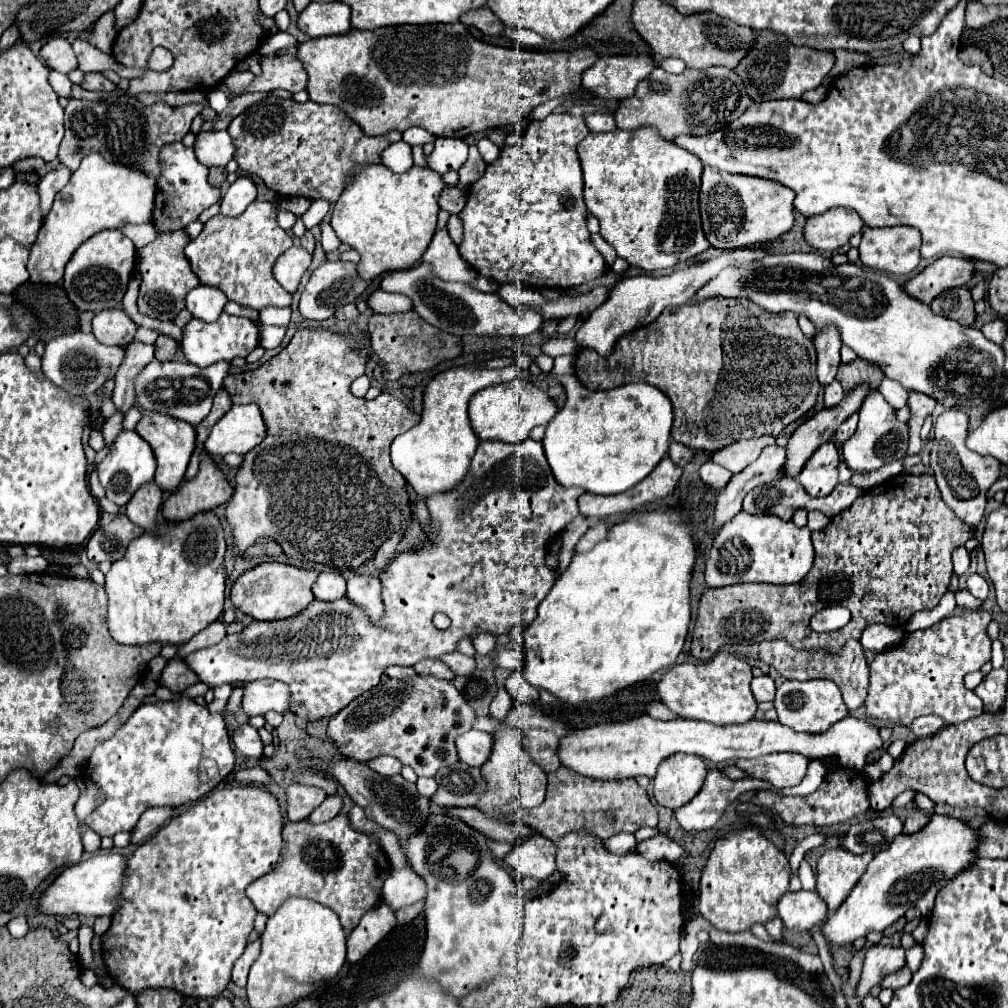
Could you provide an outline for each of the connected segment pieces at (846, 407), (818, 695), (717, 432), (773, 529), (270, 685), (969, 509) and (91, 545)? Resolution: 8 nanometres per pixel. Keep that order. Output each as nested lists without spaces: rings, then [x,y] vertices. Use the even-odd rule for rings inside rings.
[[[859,385],[855,391],[845,395],[841,405],[815,413],[811,419],[807,419],[791,435],[791,439],[787,443],[787,461],[785,461],[785,467],[783,467],[785,477],[797,477],[799,475],[799,471],[803,469],[807,459],[825,441],[831,441],[835,437],[835,431],[839,429],[839,425],[861,407],[867,393],[869,393],[869,387]]]
[[[811,679],[811,681],[785,681],[777,687],[775,709],[779,715],[779,723],[791,727],[797,733],[823,733],[833,723],[849,715],[849,709],[841,697],[839,687],[835,687],[829,679]]]
[[[709,299],[709,301],[703,301],[699,305],[681,305],[681,307],[667,307],[655,323],[647,325],[647,327],[641,327],[639,331],[633,331],[633,333],[627,333],[623,335],[613,353],[609,357],[601,357],[597,355],[595,351],[591,349],[581,349],[581,353],[577,353],[575,357],[575,377],[591,391],[605,391],[605,389],[615,389],[619,385],[627,385],[627,383],[635,383],[635,381],[645,381],[653,387],[657,387],[659,391],[663,391],[671,403],[673,403],[673,413],[675,413],[675,419],[673,419],[673,431],[671,431],[671,437],[677,441],[677,443],[683,443],[691,449],[701,449],[701,451],[719,451],[723,449],[725,445],[729,443],[735,443],[743,437],[761,437],[761,435],[771,435],[771,437],[779,437],[779,433],[795,423],[797,419],[805,417],[817,403],[817,395],[819,395],[819,381],[817,381],[817,375],[815,375],[815,347],[811,341],[807,341],[797,325],[797,315],[793,313],[785,313],[785,315],[773,315],[773,313],[767,313],[763,309],[759,309],[755,303],[747,301],[747,299]]]
[[[741,511],[717,533],[705,567],[709,587],[733,583],[771,583],[787,585],[801,581],[813,565],[813,545],[809,527],[795,527],[775,515],[749,515]]]
[[[251,681],[243,689],[243,711],[247,715],[265,715],[267,711],[287,713],[291,707],[289,689],[281,681]]]
[[[943,411],[933,425],[931,439],[931,469],[937,479],[943,501],[955,511],[963,523],[979,523],[985,511],[985,491],[999,479],[999,461],[995,457],[979,455],[965,447],[969,417],[963,411]]]
[[[119,513],[107,527],[99,527],[89,537],[87,557],[95,563],[119,561],[125,555],[127,545],[141,535],[143,535],[143,529],[131,523],[125,513]]]

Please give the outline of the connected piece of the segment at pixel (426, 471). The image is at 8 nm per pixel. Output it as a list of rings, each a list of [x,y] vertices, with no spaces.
[[[509,365],[503,369],[449,369],[445,373],[435,375],[423,395],[423,413],[421,423],[399,435],[391,445],[391,461],[393,467],[407,479],[407,483],[413,487],[413,491],[421,497],[431,497],[437,493],[453,491],[463,477],[469,473],[471,457],[475,455],[475,449],[479,445],[477,435],[471,429],[469,415],[467,415],[467,403],[469,399],[491,385],[497,383],[509,383],[517,379],[519,367]]]

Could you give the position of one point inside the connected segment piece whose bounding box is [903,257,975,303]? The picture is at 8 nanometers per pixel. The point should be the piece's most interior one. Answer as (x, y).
(946, 272)

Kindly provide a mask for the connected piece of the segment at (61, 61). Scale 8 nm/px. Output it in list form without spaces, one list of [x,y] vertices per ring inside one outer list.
[[[55,37],[51,39],[43,49],[41,49],[41,57],[47,63],[49,69],[59,71],[59,73],[71,73],[77,69],[77,57],[71,49],[71,43],[63,37]]]

